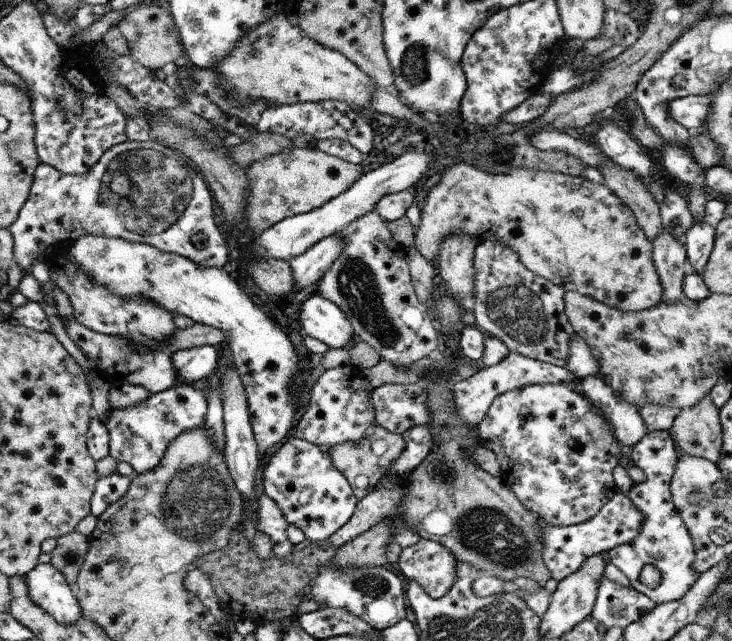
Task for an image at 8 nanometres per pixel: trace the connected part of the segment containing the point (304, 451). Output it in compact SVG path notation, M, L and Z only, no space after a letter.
M294 437L270 457L261 490L278 505L288 524L294 524L304 532L306 539L314 543L328 540L350 520L358 500L348 480L334 466L331 458L322 454L318 445Z

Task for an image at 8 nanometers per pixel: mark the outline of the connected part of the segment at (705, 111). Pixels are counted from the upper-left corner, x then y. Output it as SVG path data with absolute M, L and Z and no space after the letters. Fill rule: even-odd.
M687 96L668 102L668 116L685 129L695 132L704 129L704 120L710 114L712 96Z

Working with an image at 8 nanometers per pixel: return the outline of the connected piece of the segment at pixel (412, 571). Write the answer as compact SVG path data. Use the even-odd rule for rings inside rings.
M421 537L416 544L402 549L396 569L406 582L416 581L433 599L439 599L454 586L456 563L453 553L439 541Z

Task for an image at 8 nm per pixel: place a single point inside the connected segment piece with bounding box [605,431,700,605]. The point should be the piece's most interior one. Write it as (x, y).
(664, 542)

